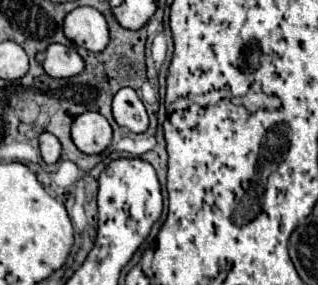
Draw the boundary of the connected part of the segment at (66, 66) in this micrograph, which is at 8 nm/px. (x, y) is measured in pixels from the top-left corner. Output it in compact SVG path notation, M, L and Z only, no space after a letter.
M51 44L45 50L43 68L51 78L71 78L83 72L85 62L75 48L63 44Z

